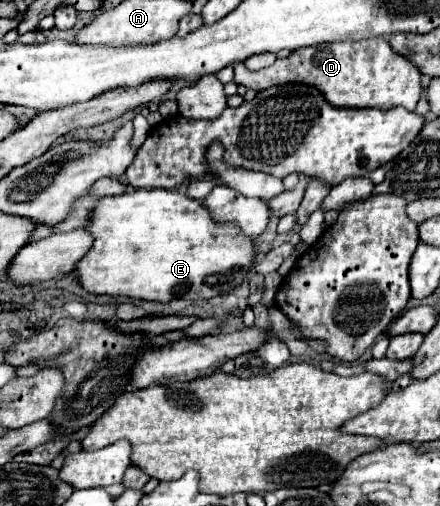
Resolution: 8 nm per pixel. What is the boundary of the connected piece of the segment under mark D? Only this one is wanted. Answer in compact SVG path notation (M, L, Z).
M369 38L359 42L331 42L311 48L299 48L289 58L277 60L259 72L247 70L241 62L235 68L235 82L253 90L265 90L285 82L305 82L317 86L335 106L347 108L383 108L403 106L415 110L421 98L421 72L413 62L397 54L385 38Z

